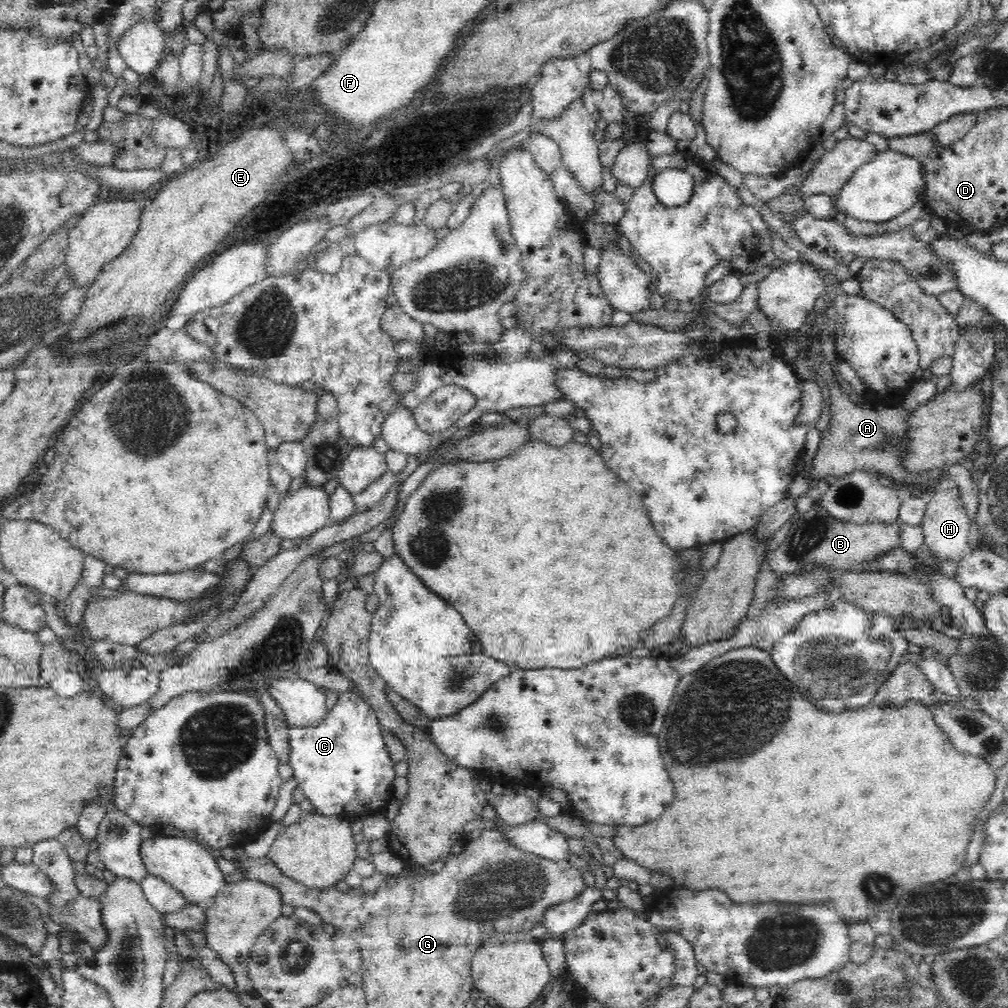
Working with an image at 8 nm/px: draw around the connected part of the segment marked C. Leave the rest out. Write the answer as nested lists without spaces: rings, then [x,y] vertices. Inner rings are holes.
[[[342,692],[326,716],[312,728],[294,728],[290,730],[291,760],[294,778],[306,799],[312,803],[312,812],[324,816],[344,814],[346,806],[354,808],[386,808],[392,800],[392,790],[396,782],[396,763],[391,760],[386,745],[384,729],[378,720],[376,711],[356,692]]]

